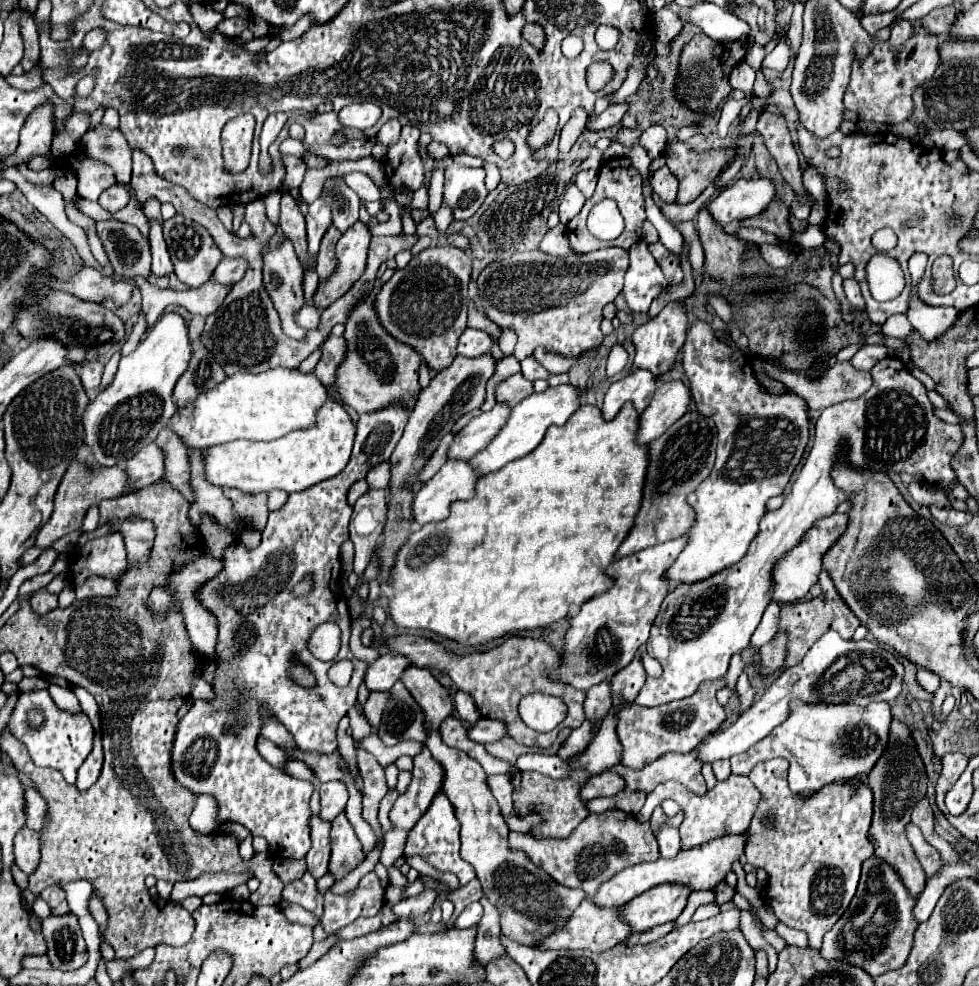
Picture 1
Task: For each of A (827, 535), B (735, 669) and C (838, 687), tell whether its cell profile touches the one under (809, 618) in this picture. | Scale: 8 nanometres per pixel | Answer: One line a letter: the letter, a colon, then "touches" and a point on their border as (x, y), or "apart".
A: touches (791, 603)
B: apart
C: touches (816, 641)

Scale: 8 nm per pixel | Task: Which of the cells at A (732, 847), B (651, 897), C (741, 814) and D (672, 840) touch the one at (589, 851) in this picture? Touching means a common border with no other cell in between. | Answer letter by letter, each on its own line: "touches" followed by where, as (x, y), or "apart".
A: touches (620, 871)
B: apart
C: touches (640, 822)
D: touches (656, 843)

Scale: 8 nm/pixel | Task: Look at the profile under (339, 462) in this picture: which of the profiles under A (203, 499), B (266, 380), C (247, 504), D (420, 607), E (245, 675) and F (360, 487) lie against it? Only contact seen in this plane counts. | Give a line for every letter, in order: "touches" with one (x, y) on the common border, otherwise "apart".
A: touches (204, 476)
B: touches (272, 439)
C: touches (243, 491)
D: apart
E: touches (338, 473)
F: apart

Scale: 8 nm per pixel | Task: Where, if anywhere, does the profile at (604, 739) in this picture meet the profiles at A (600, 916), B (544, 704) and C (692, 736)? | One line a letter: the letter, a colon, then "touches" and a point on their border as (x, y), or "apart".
A: apart
B: apart
C: touches (618, 737)

